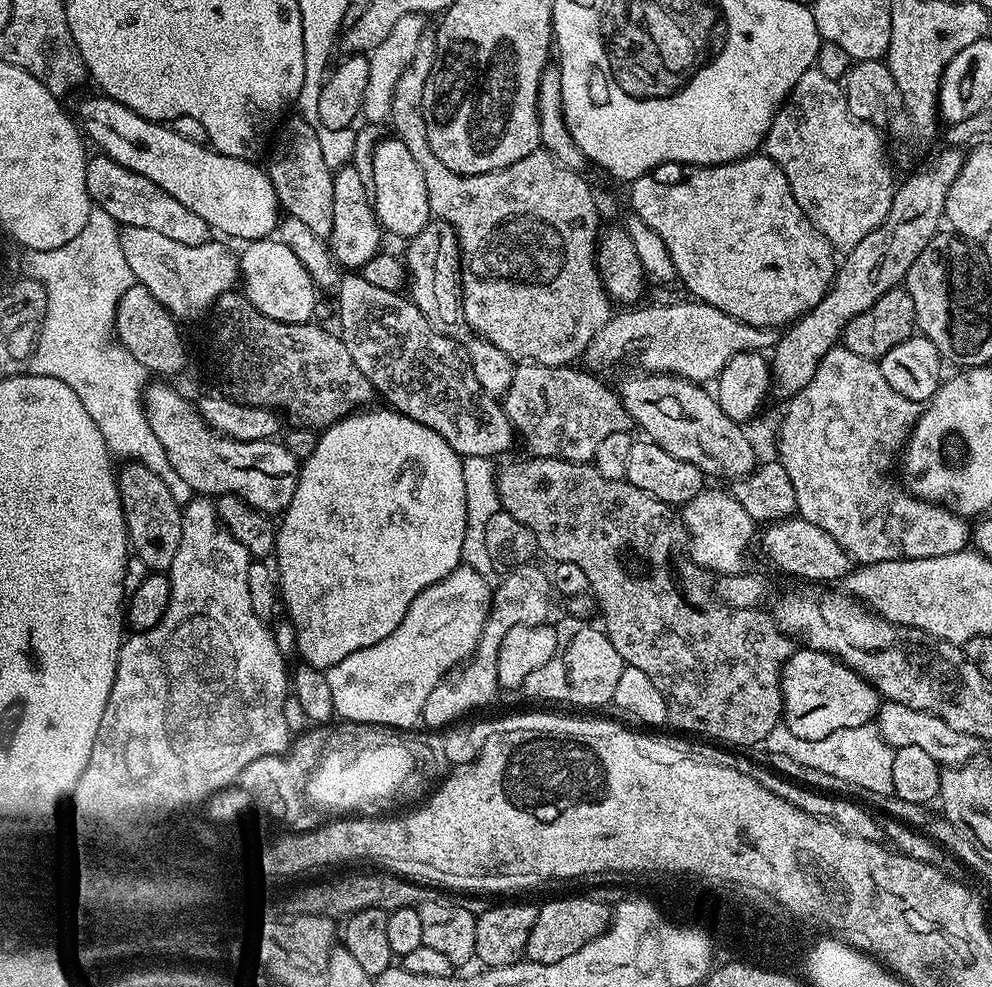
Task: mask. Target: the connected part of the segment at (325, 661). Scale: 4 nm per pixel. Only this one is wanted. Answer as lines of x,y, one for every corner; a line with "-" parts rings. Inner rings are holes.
383,407
378,409
377,412
368,412
372,410
353,412
352,415
344,417
337,424
332,424
329,428
325,428
319,433
319,440
314,449
314,454
306,457
301,463
300,477
298,478
298,486
294,490
294,498
290,498
290,506
285,508
282,513
284,521
279,521
276,529
276,551
274,553
276,564
274,563
274,572
278,577
278,596
282,601
282,608
288,611
288,616
292,619
292,628
296,631
296,648
300,651
299,659
303,663
321,670
338,666
338,662
342,662
342,658
350,658
350,654
354,654
360,648
382,642
382,638
394,634
394,630
398,630
402,618
406,618
406,610
410,610
410,602
414,602
414,598
418,598
418,594
422,594
422,590
434,586
442,578
446,578
446,574
450,574
454,569
461,567
462,564
460,559
460,555
462,554
462,538
466,536
466,485
462,479
462,458
449,446
446,438
442,438
442,434
430,430
430,426
422,426
422,422
414,422
414,418
404,416
401,412
397,412
391,407

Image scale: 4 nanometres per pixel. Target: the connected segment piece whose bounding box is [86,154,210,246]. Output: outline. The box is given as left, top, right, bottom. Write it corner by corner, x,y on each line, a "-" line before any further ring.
103,154
88,156
86,166
86,190
89,201
95,207
106,210
110,218
114,218
117,224
123,227
141,227
154,230
171,241
182,242
185,246
198,246
210,240
210,229
194,210
186,210
178,198
170,198
166,190
154,186
150,178
138,174
134,170
126,170
118,162
114,162
109,156

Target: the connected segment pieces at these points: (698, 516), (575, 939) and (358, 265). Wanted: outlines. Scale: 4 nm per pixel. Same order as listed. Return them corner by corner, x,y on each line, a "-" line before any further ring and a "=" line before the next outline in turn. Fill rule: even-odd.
705,490
699,492
689,504
683,505
684,520
682,516
682,528
688,531
688,552
692,555
693,565
701,564
704,568
713,568
719,574
732,574
741,567
744,555
748,547
754,544
757,535
757,525
738,506
731,491
711,492
-
756,532
756,533
755,533
-
752,535
753,540
752,540
-
740,564
740,565
739,565
=
588,894
568,896
565,900
552,900
549,904
540,904
537,920
529,932
524,956
539,964
562,962
569,954
582,950
586,942
598,938
610,923
609,905
596,902
=
353,166
337,168
333,175
334,224
330,237
331,253
335,263
344,270
360,270
369,264
381,251
382,229
376,218
370,184
358,169

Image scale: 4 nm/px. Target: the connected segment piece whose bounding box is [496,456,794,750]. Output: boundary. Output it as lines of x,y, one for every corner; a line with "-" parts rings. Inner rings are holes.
549,456
527,459
520,460
517,464
508,464
505,468
501,467
497,471
496,489
501,509
508,512
510,518
518,518
518,522
522,522
522,526
526,526
526,530
530,530
530,534
534,534
537,549
541,553
545,552
550,558
549,561
574,562
574,566
579,566
585,572
588,587
594,597
595,607
598,612
604,615
604,621
602,621
604,633
610,638
610,642
614,642
614,650
618,650
618,654
627,667
642,670
642,674
646,674
646,678
650,678
650,682
654,682
654,686
658,686
658,690
663,696
665,694
688,694
688,708
682,710
682,706
678,706
678,710
675,710
676,706
672,706
672,710
668,712
668,724
676,728
692,728
694,735
709,736
712,740
721,740
724,746
731,746
736,750
748,750
746,748
751,744
763,745
766,734
770,734
770,730
777,728
782,720
780,670
784,667
784,663
791,658
794,651
793,637
781,632
771,615
767,611
760,612
764,610
759,607
735,608
716,598
713,598
709,604
701,605
684,596
680,590
680,576
676,573
676,564
672,561
672,535
675,534
676,528
678,532
678,520
677,517
676,520
672,517
673,509
658,498
654,498
654,494
646,494
646,490
638,490
638,486
629,484
625,479
602,478
602,474
598,474
598,470
590,462
575,464
569,460
551,460

